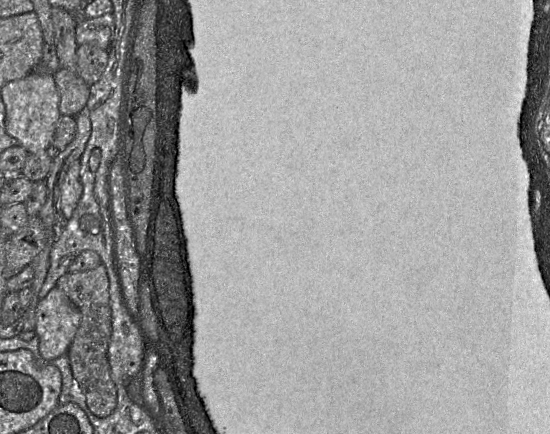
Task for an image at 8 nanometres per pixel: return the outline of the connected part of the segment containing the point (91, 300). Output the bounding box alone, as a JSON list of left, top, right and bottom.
[56,265,117,417]

